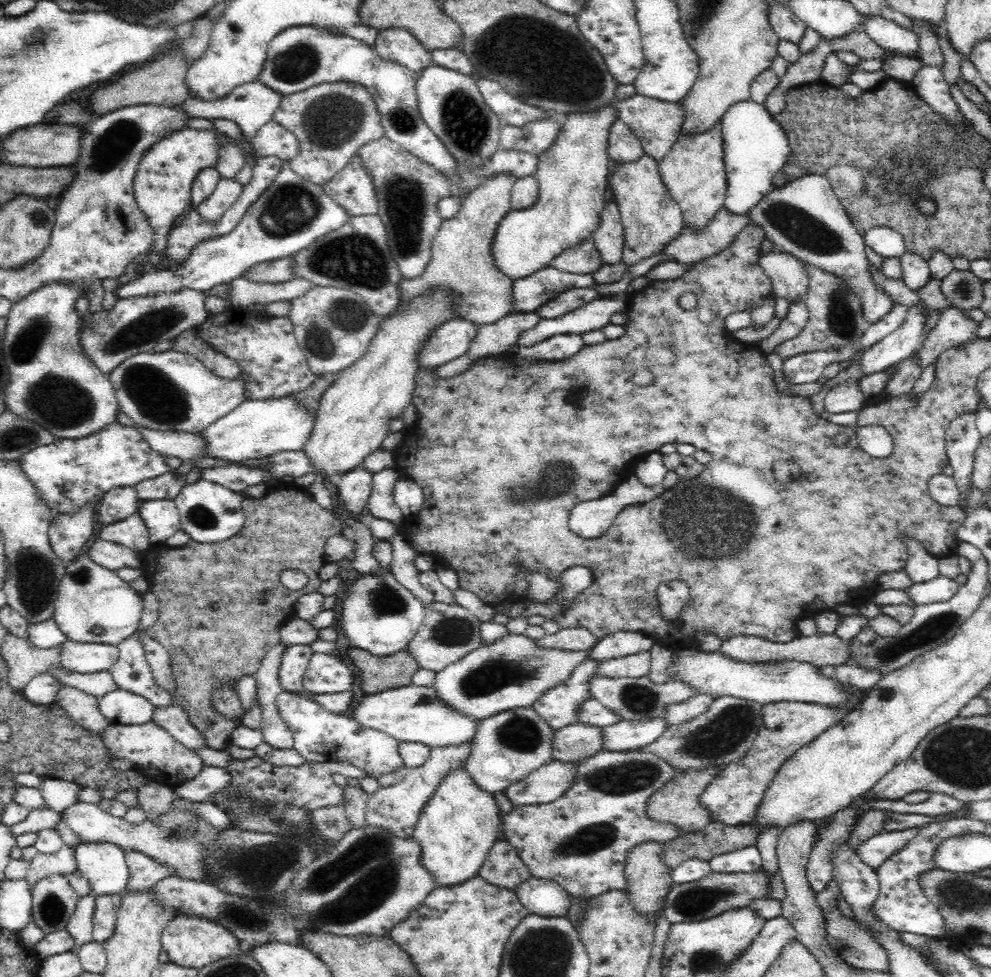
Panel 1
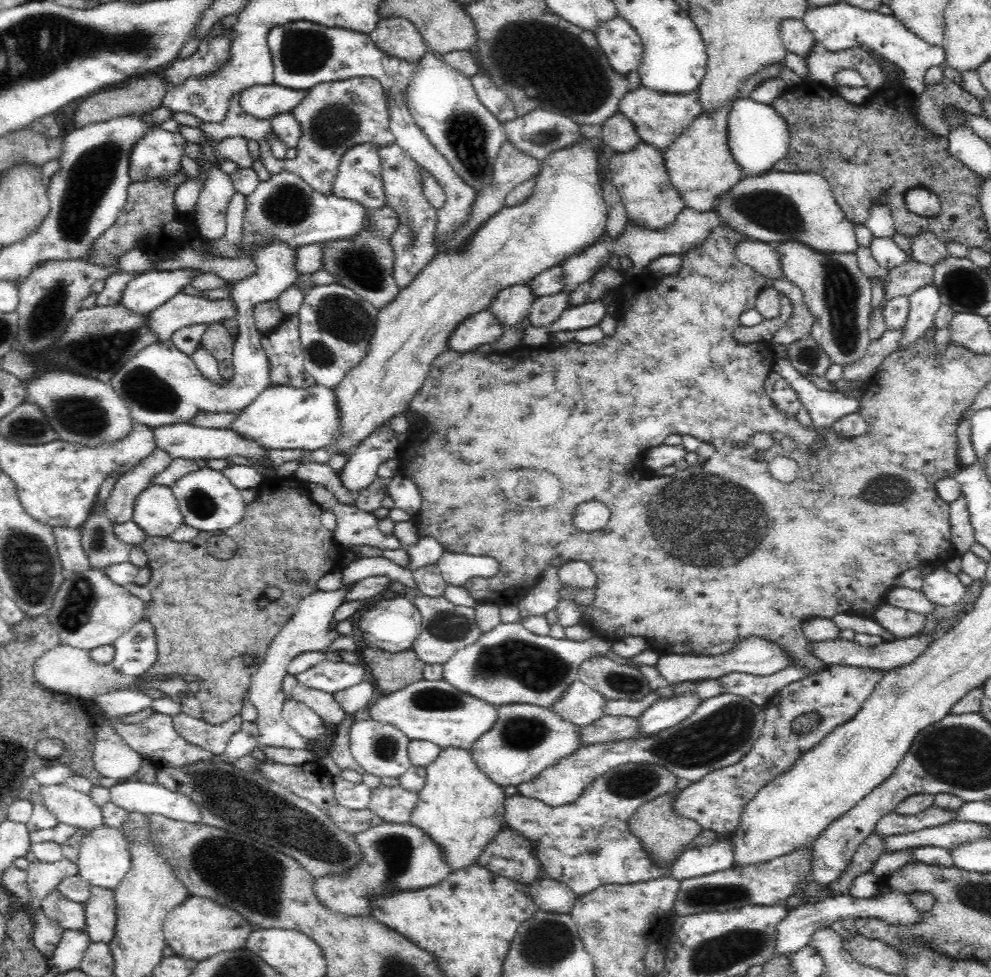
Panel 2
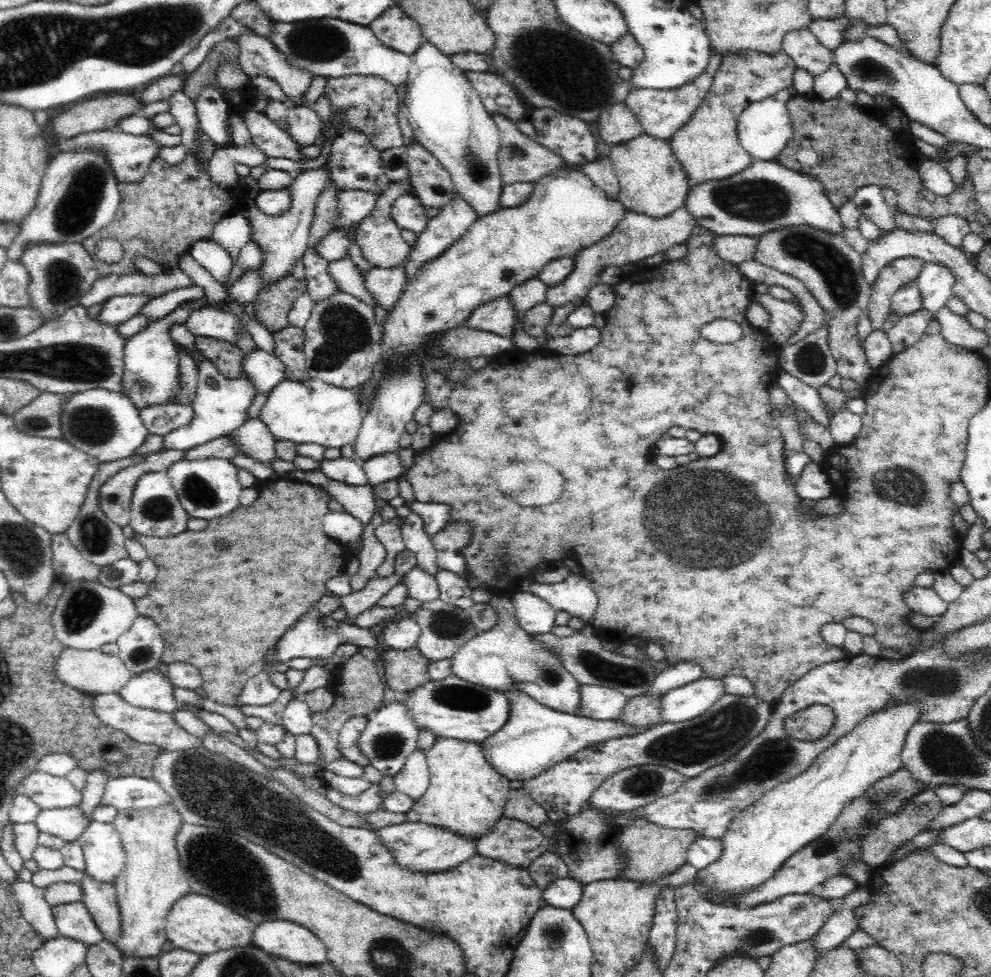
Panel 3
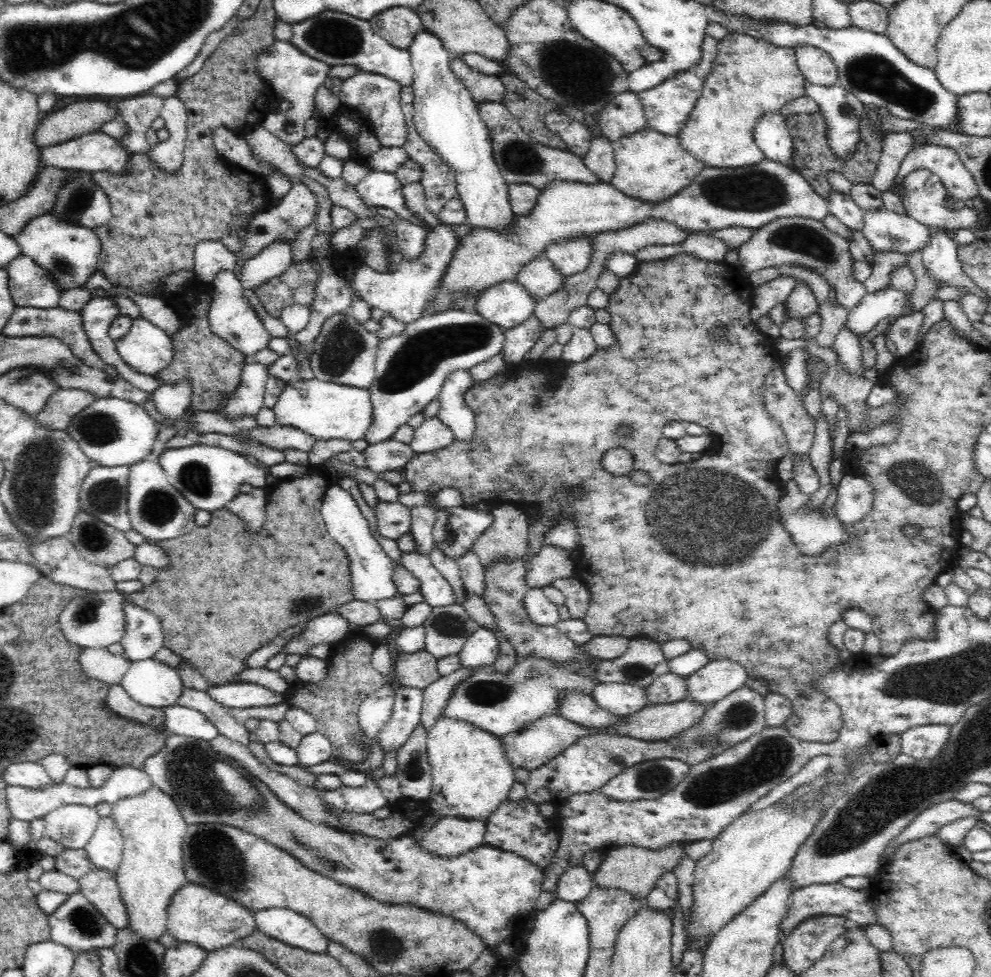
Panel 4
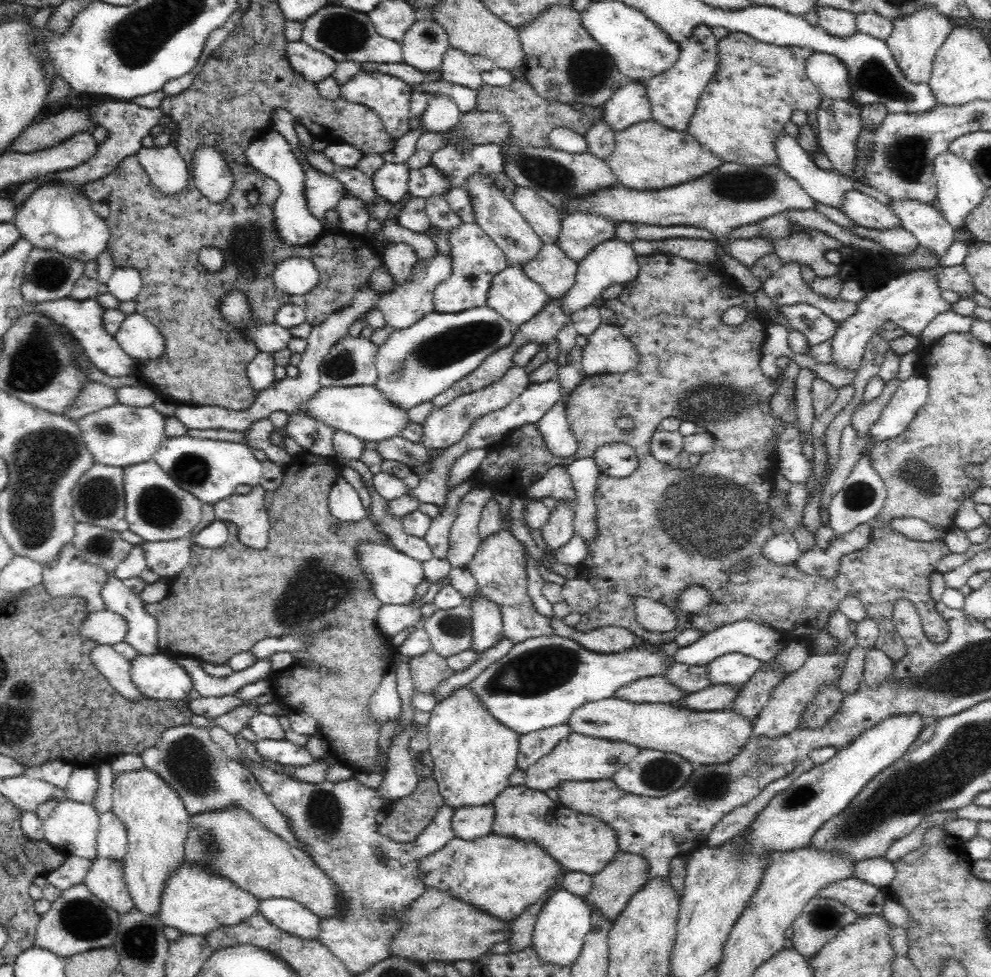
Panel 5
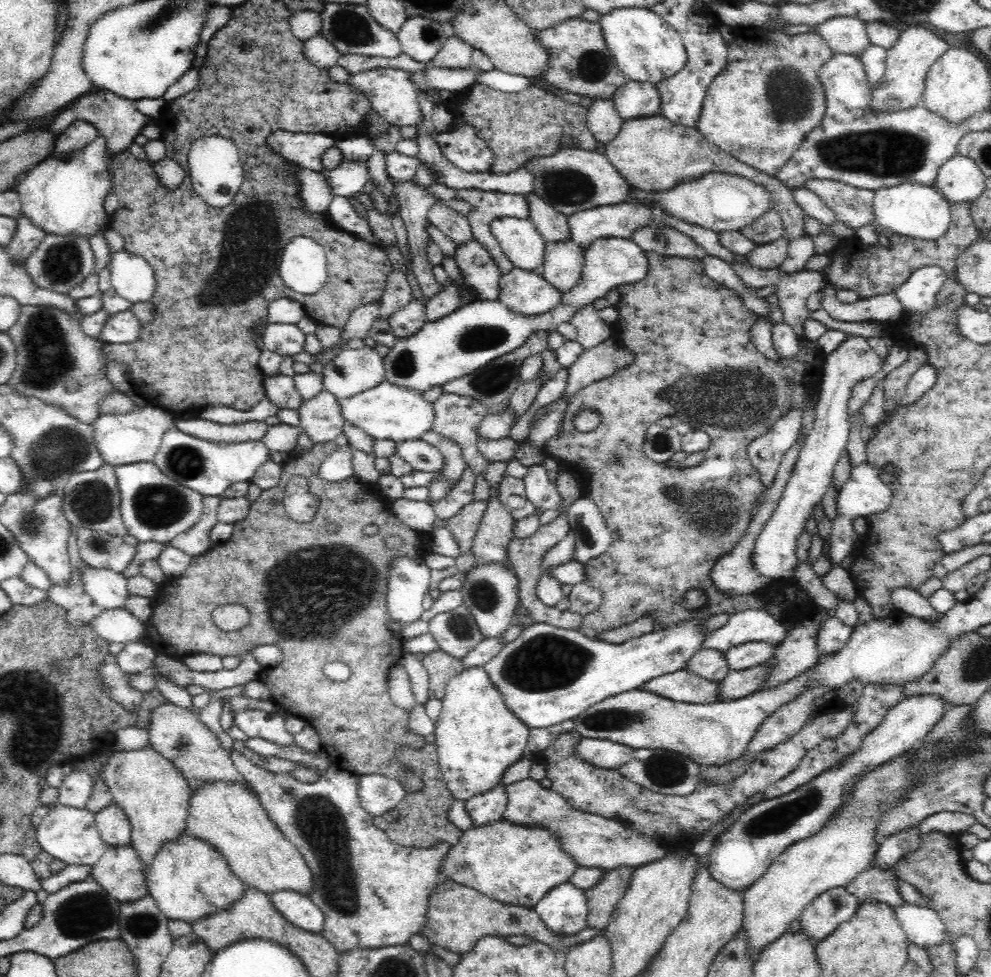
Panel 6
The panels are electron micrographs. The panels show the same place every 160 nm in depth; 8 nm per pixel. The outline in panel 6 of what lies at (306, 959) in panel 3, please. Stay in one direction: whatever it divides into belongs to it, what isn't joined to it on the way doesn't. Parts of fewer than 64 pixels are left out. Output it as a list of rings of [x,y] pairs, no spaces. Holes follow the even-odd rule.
[[[284,888],[272,893],[270,900],[288,923],[314,934],[322,932],[326,917],[308,894]]]

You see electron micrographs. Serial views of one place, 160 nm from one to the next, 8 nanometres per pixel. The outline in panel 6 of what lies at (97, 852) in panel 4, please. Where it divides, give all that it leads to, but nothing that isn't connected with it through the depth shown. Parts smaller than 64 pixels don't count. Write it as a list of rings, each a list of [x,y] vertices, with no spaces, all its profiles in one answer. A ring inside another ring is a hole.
[[[112,802],[97,813],[95,824],[106,846],[132,844],[130,818],[126,817],[126,813],[116,803]]]

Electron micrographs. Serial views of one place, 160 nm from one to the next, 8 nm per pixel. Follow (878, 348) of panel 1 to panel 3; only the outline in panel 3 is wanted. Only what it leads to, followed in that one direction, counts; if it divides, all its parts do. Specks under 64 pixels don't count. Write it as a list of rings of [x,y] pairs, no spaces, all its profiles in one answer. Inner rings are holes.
[[[937,260],[924,262],[916,281],[924,301],[923,308],[932,315],[942,309],[953,296],[952,287],[955,281],[953,272],[945,264],[938,264]]]

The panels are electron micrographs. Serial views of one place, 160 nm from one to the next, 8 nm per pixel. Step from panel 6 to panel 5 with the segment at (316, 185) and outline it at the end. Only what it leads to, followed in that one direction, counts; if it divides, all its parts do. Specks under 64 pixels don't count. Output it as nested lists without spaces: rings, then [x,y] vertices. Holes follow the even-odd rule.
[[[273,128],[264,132],[258,140],[248,146],[246,156],[247,162],[256,170],[259,170],[262,175],[273,178],[280,185],[281,193],[276,199],[273,213],[277,235],[281,240],[300,246],[300,244],[306,244],[306,242],[314,240],[320,232],[324,231],[323,220],[312,216],[304,196],[305,172],[303,166],[294,156],[288,141],[280,133]]]

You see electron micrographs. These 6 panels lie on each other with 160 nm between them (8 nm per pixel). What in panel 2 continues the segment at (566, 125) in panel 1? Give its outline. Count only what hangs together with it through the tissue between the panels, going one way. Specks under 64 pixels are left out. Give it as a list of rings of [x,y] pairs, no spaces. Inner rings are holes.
[[[588,138],[577,145],[553,152],[542,163],[536,175],[536,184],[530,198],[513,207],[500,208],[464,242],[450,247],[448,252],[437,252],[408,286],[399,289],[397,296],[379,311],[375,334],[362,363],[346,374],[346,378],[333,389],[341,411],[342,438],[328,451],[349,455],[354,447],[379,428],[390,416],[406,412],[414,392],[427,378],[431,363],[448,346],[452,333],[466,318],[488,309],[502,290],[514,285],[528,285],[543,270],[560,265],[571,256],[584,252],[605,238],[608,209],[602,196],[598,177],[596,152]]]

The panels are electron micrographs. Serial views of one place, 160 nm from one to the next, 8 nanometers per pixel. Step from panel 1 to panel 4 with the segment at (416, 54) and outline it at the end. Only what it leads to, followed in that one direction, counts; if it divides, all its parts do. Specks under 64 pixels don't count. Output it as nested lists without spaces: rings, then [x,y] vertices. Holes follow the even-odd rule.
[[[406,6],[386,8],[368,21],[378,36],[404,50],[407,50],[410,42],[414,40],[414,34],[422,28],[418,13]]]

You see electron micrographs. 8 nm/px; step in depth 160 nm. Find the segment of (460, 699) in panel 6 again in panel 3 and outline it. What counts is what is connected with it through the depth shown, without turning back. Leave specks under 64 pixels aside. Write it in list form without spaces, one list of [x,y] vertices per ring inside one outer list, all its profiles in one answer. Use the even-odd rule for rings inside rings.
[[[438,736],[425,755],[431,777],[429,788],[407,813],[407,821],[446,827],[476,842],[486,836],[503,816],[511,781],[498,775],[478,741]]]

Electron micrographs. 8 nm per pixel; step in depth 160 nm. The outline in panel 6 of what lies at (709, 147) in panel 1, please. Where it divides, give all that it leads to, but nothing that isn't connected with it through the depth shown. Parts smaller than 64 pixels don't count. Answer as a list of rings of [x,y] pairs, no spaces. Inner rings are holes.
[[[765,27],[749,28],[747,36],[740,37],[734,43],[728,46],[727,65],[718,73],[718,76],[710,83],[705,99],[703,100],[700,118],[698,119],[697,129],[710,141],[719,146],[724,152],[737,158],[752,168],[756,168],[775,176],[779,168],[786,164],[790,157],[800,148],[805,136],[816,128],[824,118],[827,107],[826,91],[824,91],[823,82],[820,80],[819,72],[821,68],[832,58],[834,52],[826,44],[826,41],[817,31],[808,31],[796,35],[784,35],[782,31],[766,30]]]

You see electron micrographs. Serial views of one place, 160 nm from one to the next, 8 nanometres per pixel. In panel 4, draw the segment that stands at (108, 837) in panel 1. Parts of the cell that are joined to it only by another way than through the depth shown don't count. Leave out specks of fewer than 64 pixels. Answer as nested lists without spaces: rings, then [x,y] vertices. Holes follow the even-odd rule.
[[[22,762],[14,766],[6,766],[2,772],[2,781],[9,786],[22,786],[38,789],[51,784],[51,779],[39,762]]]

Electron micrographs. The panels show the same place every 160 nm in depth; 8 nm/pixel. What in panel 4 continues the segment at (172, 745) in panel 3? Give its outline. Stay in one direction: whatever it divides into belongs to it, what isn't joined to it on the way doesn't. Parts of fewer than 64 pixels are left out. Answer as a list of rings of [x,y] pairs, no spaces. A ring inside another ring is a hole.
[[[121,684],[109,687],[106,704],[108,708],[111,708],[112,712],[128,720],[143,722],[144,724],[155,724],[159,728],[165,728],[165,725],[162,725],[165,720],[163,709],[144,706],[134,702]]]

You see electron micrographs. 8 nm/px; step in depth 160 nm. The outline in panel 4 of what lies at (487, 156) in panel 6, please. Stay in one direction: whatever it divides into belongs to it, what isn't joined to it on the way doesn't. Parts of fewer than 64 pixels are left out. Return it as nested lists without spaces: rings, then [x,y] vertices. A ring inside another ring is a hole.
[[[402,88],[402,100],[401,107],[403,108],[403,113],[405,116],[405,121],[407,124],[407,139],[404,143],[404,148],[409,154],[410,158],[413,158],[418,164],[423,168],[421,183],[425,188],[426,197],[426,210],[430,212],[430,216],[436,217],[440,220],[439,214],[442,212],[444,205],[452,198],[459,196],[457,193],[456,175],[454,170],[450,168],[443,160],[428,146],[428,143],[420,136],[420,133],[415,127],[415,122],[413,121],[414,114],[414,92],[412,88]]]

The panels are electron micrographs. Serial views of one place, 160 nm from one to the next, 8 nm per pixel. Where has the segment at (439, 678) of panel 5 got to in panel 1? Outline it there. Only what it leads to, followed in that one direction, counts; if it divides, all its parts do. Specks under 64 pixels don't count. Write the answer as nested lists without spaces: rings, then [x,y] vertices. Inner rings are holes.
[[[352,647],[347,653],[351,665],[360,670],[360,686],[367,695],[412,684],[414,673],[420,668],[407,649],[383,657],[358,647]]]

